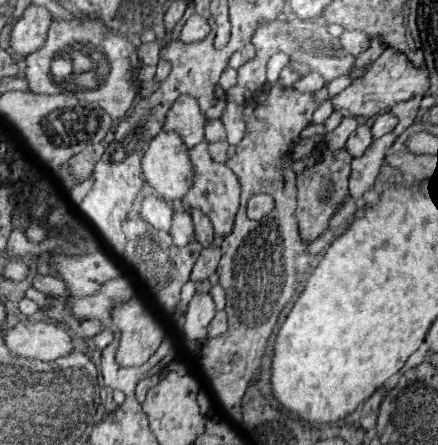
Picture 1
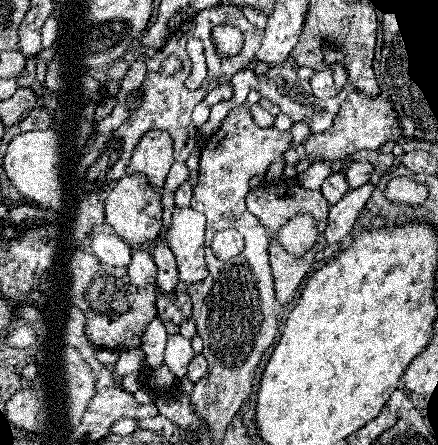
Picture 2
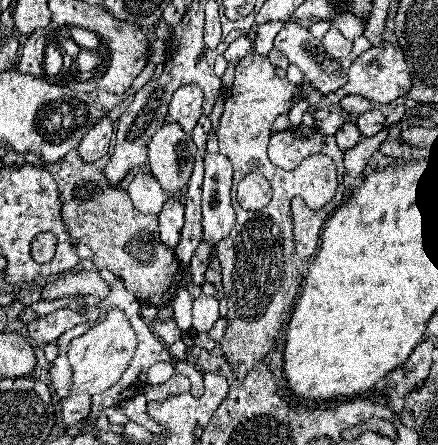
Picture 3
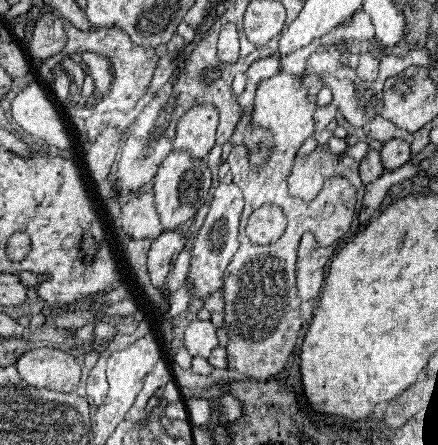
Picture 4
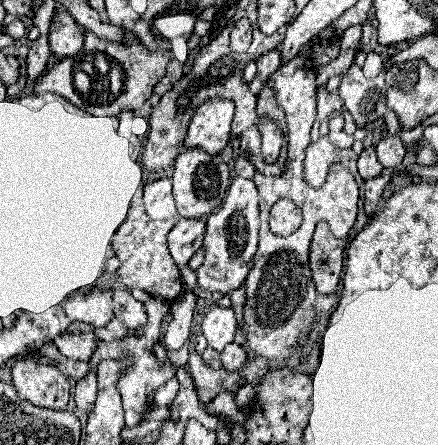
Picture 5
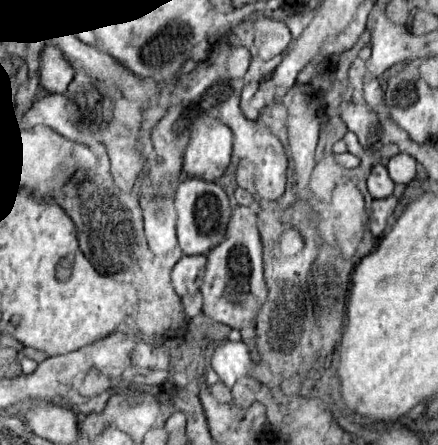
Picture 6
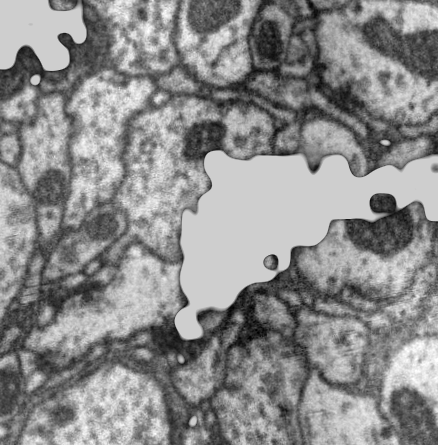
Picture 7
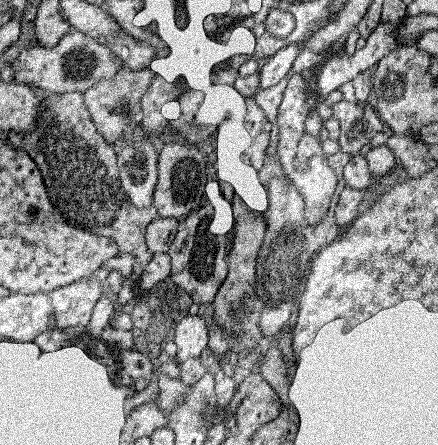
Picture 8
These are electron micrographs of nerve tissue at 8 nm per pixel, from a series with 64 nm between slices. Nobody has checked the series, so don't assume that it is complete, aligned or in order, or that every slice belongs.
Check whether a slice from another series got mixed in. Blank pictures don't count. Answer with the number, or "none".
7

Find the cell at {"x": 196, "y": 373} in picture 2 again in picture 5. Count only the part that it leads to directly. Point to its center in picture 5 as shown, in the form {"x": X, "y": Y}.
{"x": 234, "y": 357}

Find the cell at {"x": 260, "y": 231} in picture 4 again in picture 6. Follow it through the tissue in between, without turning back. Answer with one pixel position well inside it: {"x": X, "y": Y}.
{"x": 290, "y": 243}

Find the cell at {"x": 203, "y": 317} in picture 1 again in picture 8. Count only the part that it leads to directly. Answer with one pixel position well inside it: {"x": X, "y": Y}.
{"x": 191, "y": 337}

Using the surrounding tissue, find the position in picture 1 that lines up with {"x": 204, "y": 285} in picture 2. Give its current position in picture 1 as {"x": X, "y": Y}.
{"x": 233, "y": 244}

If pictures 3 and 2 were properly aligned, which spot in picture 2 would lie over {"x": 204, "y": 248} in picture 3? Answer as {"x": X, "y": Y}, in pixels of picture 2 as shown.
{"x": 178, "y": 293}

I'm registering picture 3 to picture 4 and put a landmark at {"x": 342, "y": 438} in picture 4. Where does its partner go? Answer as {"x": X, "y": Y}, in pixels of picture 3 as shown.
{"x": 343, "y": 408}

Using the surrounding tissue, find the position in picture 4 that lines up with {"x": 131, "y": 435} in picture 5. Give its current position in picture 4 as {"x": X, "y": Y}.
{"x": 137, "y": 426}

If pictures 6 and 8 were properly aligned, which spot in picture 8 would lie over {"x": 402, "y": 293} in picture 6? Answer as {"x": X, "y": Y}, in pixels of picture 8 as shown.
{"x": 363, "y": 282}

